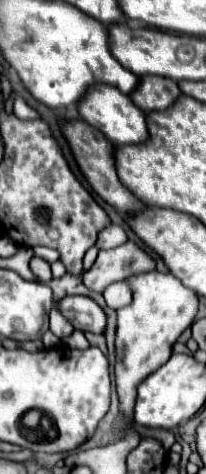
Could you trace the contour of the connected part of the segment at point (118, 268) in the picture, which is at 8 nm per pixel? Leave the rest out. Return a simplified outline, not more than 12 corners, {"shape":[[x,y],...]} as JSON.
{"shape":[[135,241],[99,251],[83,273],[89,289],[155,269],[155,259]]}

